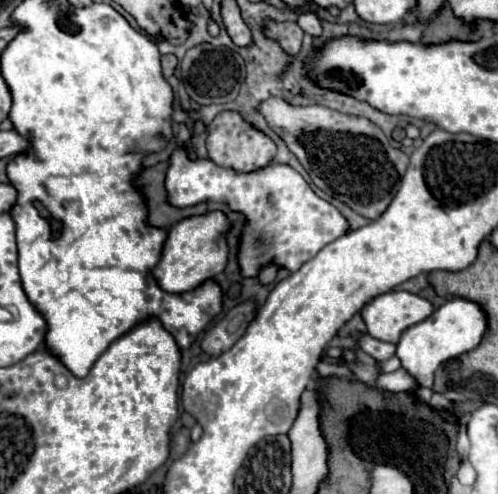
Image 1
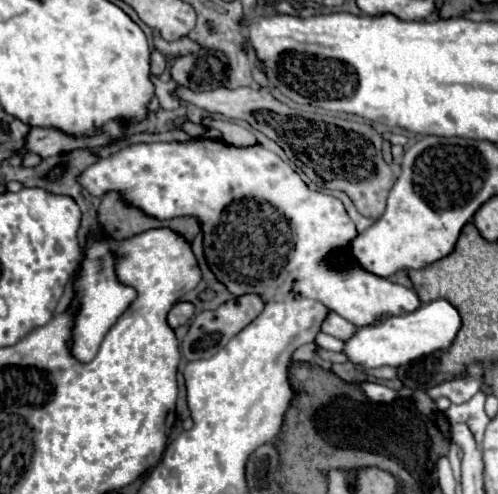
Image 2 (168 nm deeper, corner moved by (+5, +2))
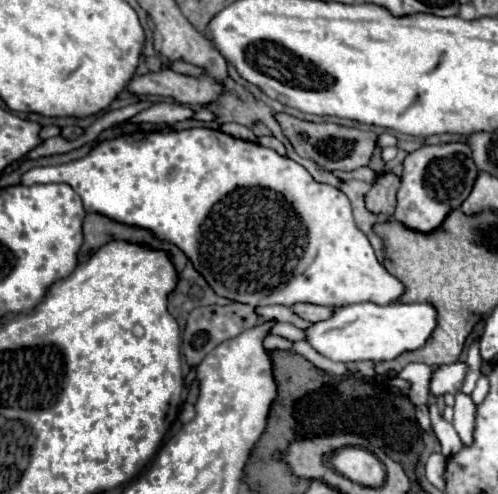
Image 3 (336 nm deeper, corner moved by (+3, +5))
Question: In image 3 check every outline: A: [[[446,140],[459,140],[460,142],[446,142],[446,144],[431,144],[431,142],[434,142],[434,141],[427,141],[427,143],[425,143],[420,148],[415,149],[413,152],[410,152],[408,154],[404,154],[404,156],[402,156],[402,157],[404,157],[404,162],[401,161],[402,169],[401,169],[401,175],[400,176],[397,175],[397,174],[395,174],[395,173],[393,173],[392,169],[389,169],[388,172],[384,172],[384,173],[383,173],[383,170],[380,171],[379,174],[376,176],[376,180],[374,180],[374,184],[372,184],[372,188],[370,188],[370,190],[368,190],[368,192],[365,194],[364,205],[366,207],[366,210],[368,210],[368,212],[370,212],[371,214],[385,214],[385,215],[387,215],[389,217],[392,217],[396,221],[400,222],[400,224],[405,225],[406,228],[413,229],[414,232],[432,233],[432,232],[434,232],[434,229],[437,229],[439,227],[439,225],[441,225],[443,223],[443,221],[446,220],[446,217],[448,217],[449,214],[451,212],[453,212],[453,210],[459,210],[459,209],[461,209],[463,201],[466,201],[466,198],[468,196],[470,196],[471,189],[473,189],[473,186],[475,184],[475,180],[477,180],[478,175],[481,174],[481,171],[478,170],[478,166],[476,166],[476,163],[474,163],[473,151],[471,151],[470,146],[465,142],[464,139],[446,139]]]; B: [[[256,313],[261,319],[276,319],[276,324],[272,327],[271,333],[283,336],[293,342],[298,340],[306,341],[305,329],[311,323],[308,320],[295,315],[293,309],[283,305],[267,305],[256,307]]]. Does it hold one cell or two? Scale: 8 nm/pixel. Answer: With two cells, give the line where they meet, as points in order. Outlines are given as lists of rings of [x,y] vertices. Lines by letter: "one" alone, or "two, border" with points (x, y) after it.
A: two, border (400, 176), (400, 185), (395, 195), (395, 207), (392, 216)
B: two, border (277, 321), (293, 323), (303, 330)

